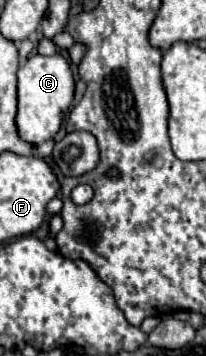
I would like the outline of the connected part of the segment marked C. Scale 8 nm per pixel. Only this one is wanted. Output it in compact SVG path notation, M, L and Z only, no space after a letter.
M31 55L27 63L17 73L19 85L17 85L17 133L23 141L31 143L33 147L41 145L43 141L49 141L55 137L55 133L61 129L65 111L69 109L73 101L75 81L69 67L69 61L65 61L61 55Z

